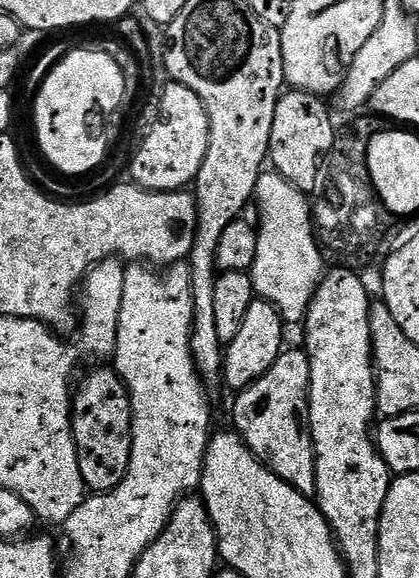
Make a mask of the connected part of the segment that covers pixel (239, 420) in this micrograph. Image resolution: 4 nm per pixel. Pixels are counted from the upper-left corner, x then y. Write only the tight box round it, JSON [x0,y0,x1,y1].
[233,348,317,499]

